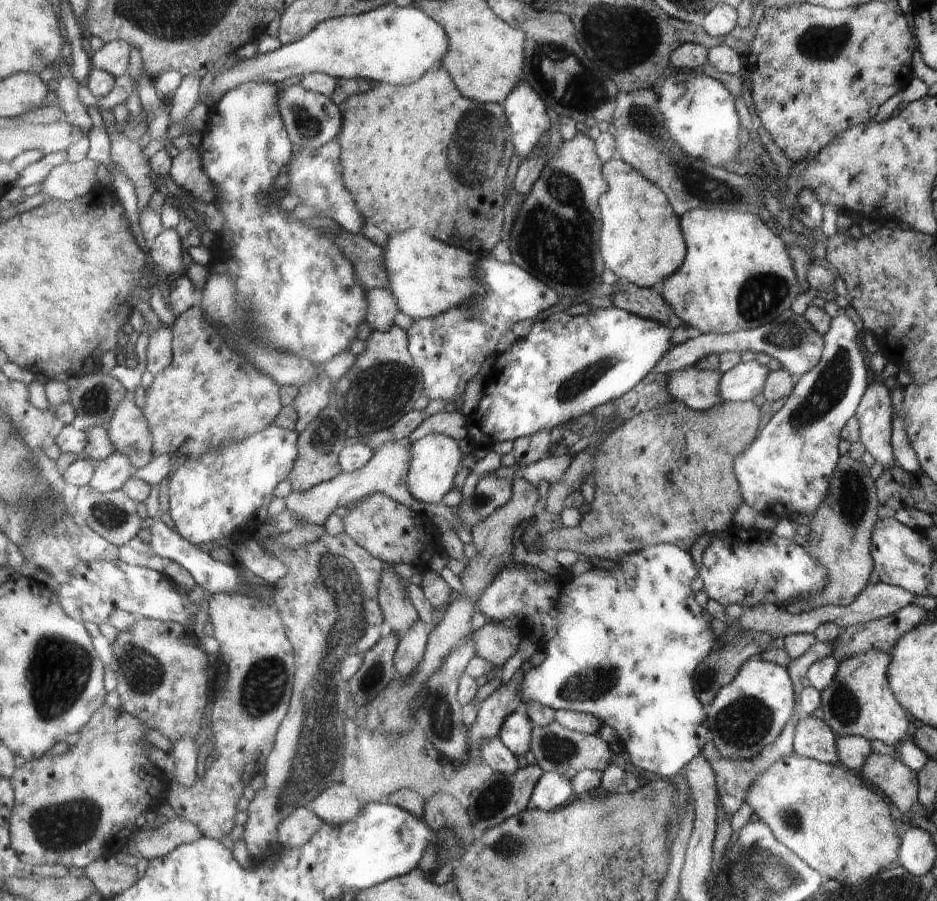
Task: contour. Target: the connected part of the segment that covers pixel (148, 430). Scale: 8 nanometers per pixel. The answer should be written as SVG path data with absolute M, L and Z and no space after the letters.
M126 398L120 403L108 428L117 450L130 456L136 468L146 468L154 460L152 427L144 409L136 404L134 398Z

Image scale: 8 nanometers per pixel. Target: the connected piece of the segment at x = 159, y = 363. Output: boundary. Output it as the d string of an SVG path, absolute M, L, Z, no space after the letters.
M162 323L150 336L147 351L148 370L156 377L173 363L173 328Z

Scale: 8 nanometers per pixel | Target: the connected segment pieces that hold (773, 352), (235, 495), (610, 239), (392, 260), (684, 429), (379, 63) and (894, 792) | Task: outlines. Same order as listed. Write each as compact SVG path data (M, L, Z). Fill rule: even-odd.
M787 309L778 319L772 323L762 325L762 328L742 329L733 333L706 333L693 339L672 346L670 352L659 361L655 370L660 374L669 375L673 371L679 371L715 354L720 356L724 353L742 354L747 350L768 354L774 360L779 360L784 369L791 375L802 376L807 370L815 367L820 360L825 342L823 336L804 318L804 315L795 314Z
M274 425L248 440L232 443L230 447L224 446L203 459L190 459L178 470L172 467L170 474L173 475L169 483L170 512L181 535L194 544L205 542L209 546L217 542L232 541L237 536L240 536L241 540L253 537L254 530L261 524L256 523L256 510L273 502L272 492L282 481L288 480L293 472L299 453L299 436L296 430L291 431Z
M622 159L604 162L604 178L609 184L609 190L600 198L602 224L606 224L601 234L602 256L605 258L606 268L610 268L622 282L628 281L639 287L652 288L654 284L676 272L688 254L673 205L657 184Z
M420 228L394 234L384 248L389 289L396 297L400 312L413 320L445 313L476 295L483 295L477 278L476 256L466 250L430 238Z
M674 400L656 410L634 416L632 420L624 422L624 426L612 430L608 438L606 436L602 438L600 454L593 460L595 499L590 504L590 512L582 515L578 526L562 526L540 535L537 540L539 548L542 552L553 556L559 550L572 550L580 558L588 560L606 558L616 561L629 552L639 551L645 546L664 543L687 549L704 532L712 535L721 533L728 529L734 510L742 504L741 485L736 475L736 458L756 442L754 436L758 434L758 424L760 424L760 408L752 401L733 403L721 400L707 411L697 411L683 402Z
M389 4L359 15L342 15L317 24L312 32L296 42L267 53L241 58L212 84L204 102L218 104L230 91L251 82L281 84L286 78L308 73L324 73L338 79L374 80L390 84L412 84L426 70L440 62L449 48L449 39L441 24L413 4L399 7Z
M872 751L859 770L868 783L878 787L902 816L918 808L918 772L914 772L897 757Z

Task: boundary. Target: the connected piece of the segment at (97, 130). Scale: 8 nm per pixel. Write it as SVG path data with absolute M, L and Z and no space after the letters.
M91 105L87 108L88 114L92 116L92 121L94 122L92 130L87 134L90 141L87 159L106 164L109 162L109 159L111 159L112 148L112 140L107 130L108 123L97 107Z

